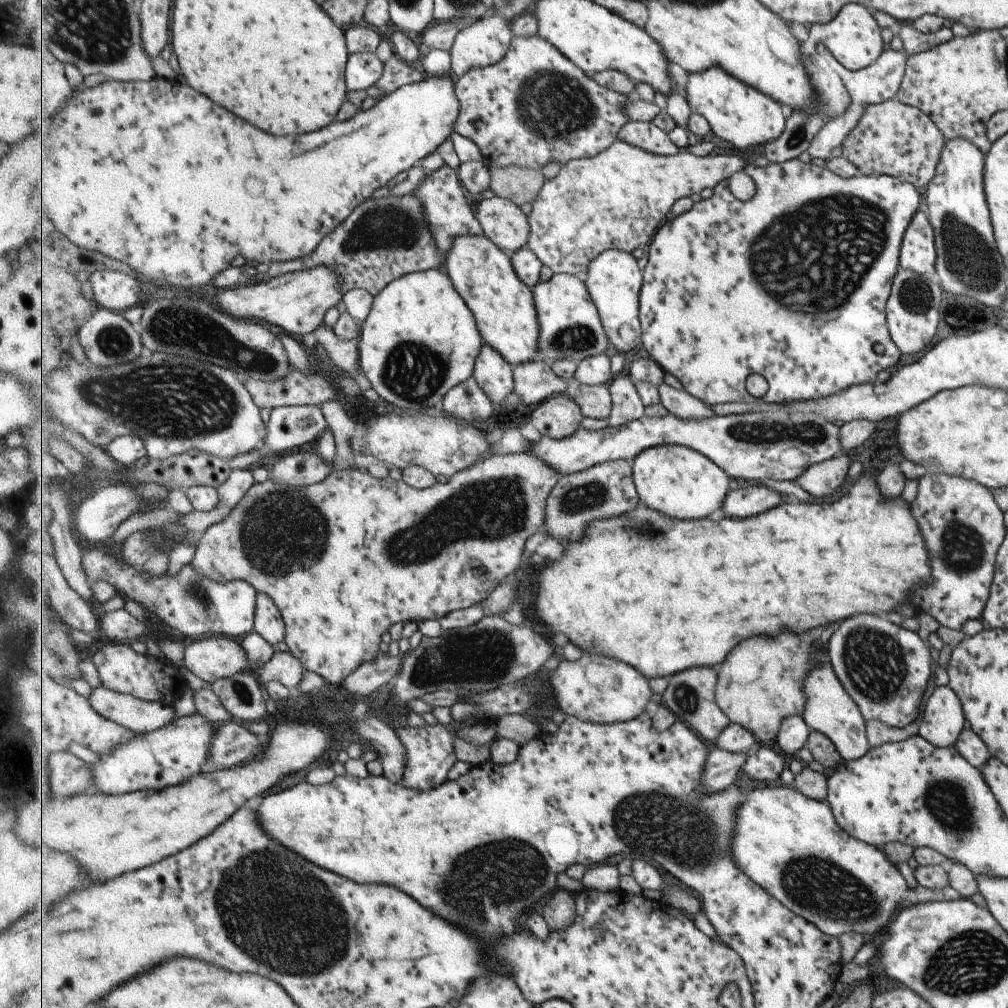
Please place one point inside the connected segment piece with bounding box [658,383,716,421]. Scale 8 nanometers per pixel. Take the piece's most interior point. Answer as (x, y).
(681, 403)

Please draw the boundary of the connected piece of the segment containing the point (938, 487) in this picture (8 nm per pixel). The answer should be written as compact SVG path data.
M925 473L922 477L919 477L917 481L917 495L910 504L910 513L917 523L919 532L923 536L923 541L926 542L926 546L929 546L929 554L931 554L931 584L925 586L925 588L917 588L917 590L913 592L913 600L910 600L910 602L913 602L913 604L917 606L917 612L929 614L929 616L932 616L939 625L953 630L961 629L961 625L967 619L980 619L982 616L982 610L984 609L984 604L988 597L988 590L992 584L996 552L1005 536L1003 512L992 497L991 490L986 486L981 486L973 479L966 479L955 475L932 475Z

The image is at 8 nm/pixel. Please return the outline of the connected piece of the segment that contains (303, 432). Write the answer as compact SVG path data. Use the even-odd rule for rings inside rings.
M317 405L284 406L274 408L270 412L270 418L267 425L267 436L263 444L249 452L242 452L227 459L227 464L231 469L244 469L253 467L253 462L261 458L269 457L275 459L286 452L294 452L303 448L311 447L311 442L316 441L327 430L327 420Z

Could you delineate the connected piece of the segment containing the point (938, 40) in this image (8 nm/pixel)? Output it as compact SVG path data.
M901 24L897 36L902 42L902 50L907 55L920 53L935 45L947 42L952 36L951 30L942 26L932 33L925 33L914 29L911 24Z

